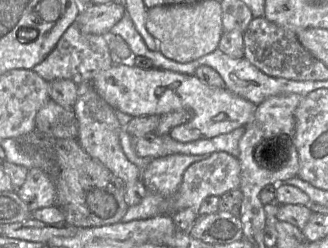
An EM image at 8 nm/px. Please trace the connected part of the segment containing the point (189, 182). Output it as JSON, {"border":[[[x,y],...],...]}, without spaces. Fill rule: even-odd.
{"border":[[[215,152],[204,159],[192,163],[184,172],[178,191],[168,198],[168,213],[174,213],[191,208],[198,214],[202,202],[209,196],[220,197],[224,193],[239,189],[241,166],[237,157],[226,152]]]}

